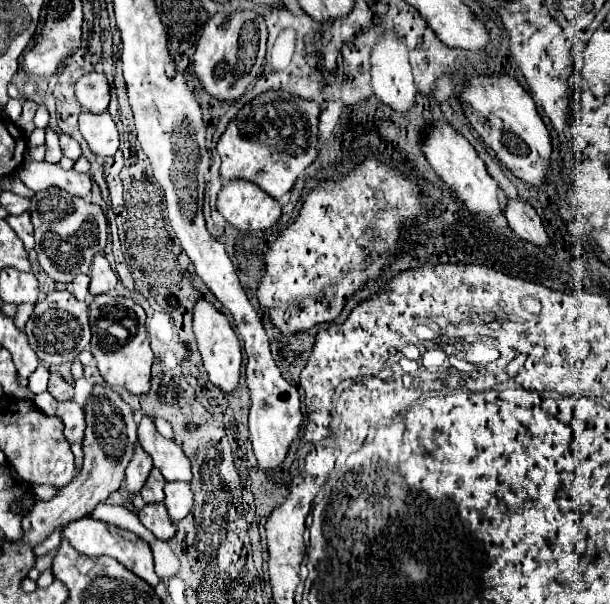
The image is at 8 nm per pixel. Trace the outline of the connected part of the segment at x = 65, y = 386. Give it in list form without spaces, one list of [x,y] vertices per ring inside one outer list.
[[[51,372],[51,376],[49,376],[49,394],[53,398],[57,398],[59,402],[71,400],[73,398],[73,384],[69,384],[61,374]]]

